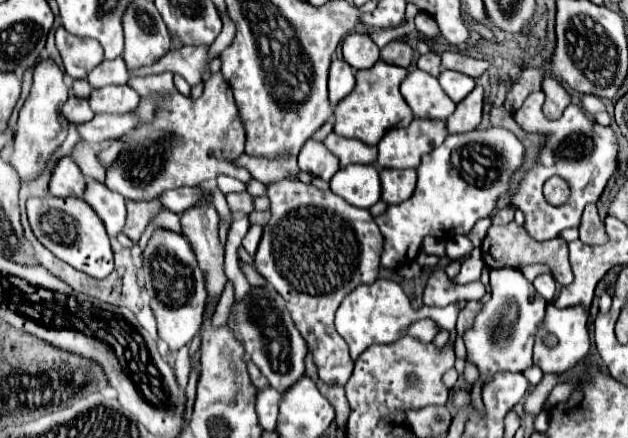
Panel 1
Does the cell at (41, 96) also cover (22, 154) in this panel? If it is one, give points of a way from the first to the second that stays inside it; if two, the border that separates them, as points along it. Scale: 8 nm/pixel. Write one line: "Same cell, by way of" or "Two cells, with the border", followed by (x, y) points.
Same cell, by way of (38, 125)

